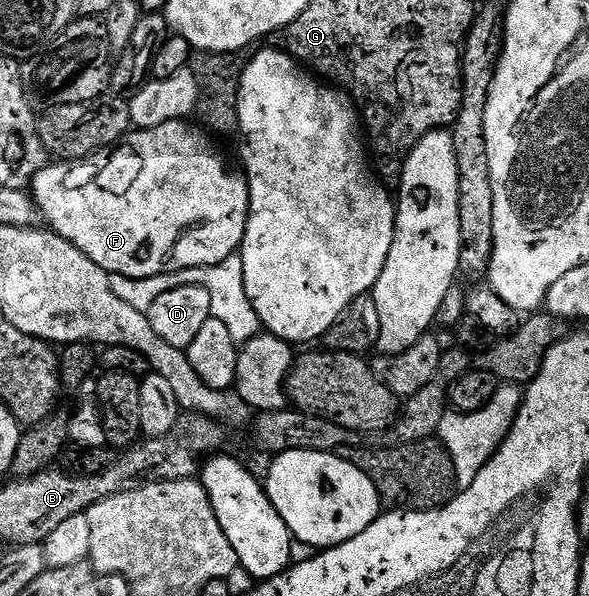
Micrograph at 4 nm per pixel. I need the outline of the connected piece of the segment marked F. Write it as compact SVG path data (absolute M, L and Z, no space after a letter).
M180 120L166 122L152 130L136 129L134 132L128 133L127 137L114 148L99 150L95 154L90 154L88 158L52 161L41 172L37 172L37 176L31 181L29 187L33 201L39 207L42 221L56 234L69 240L69 244L81 248L81 252L85 252L85 256L89 256L89 260L93 260L93 264L97 264L110 275L120 274L130 278L148 278L158 274L175 274L179 270L212 266L225 260L230 254L236 253L243 245L243 237L247 231L247 217L251 211L251 193L247 187L247 179L238 169L236 169L237 171L230 170L226 160L215 151L214 144L210 142L212 139L198 125L195 127L190 126L191 124L190 121Z

